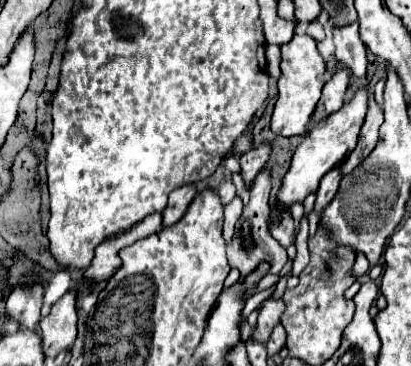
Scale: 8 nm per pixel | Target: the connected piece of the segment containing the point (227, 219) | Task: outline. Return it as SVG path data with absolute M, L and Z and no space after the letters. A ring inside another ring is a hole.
M234 197L226 207L224 207L224 239L230 241L234 235L234 223L240 219L242 215L242 199Z

